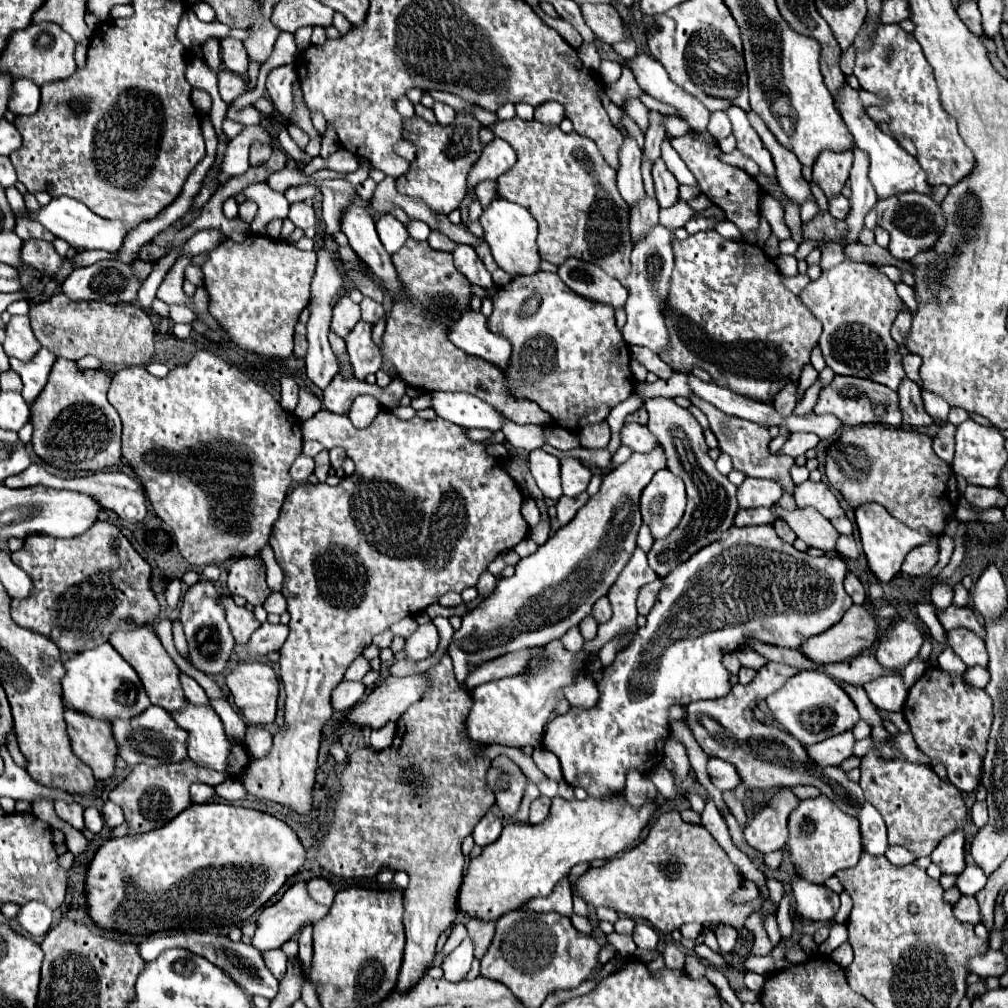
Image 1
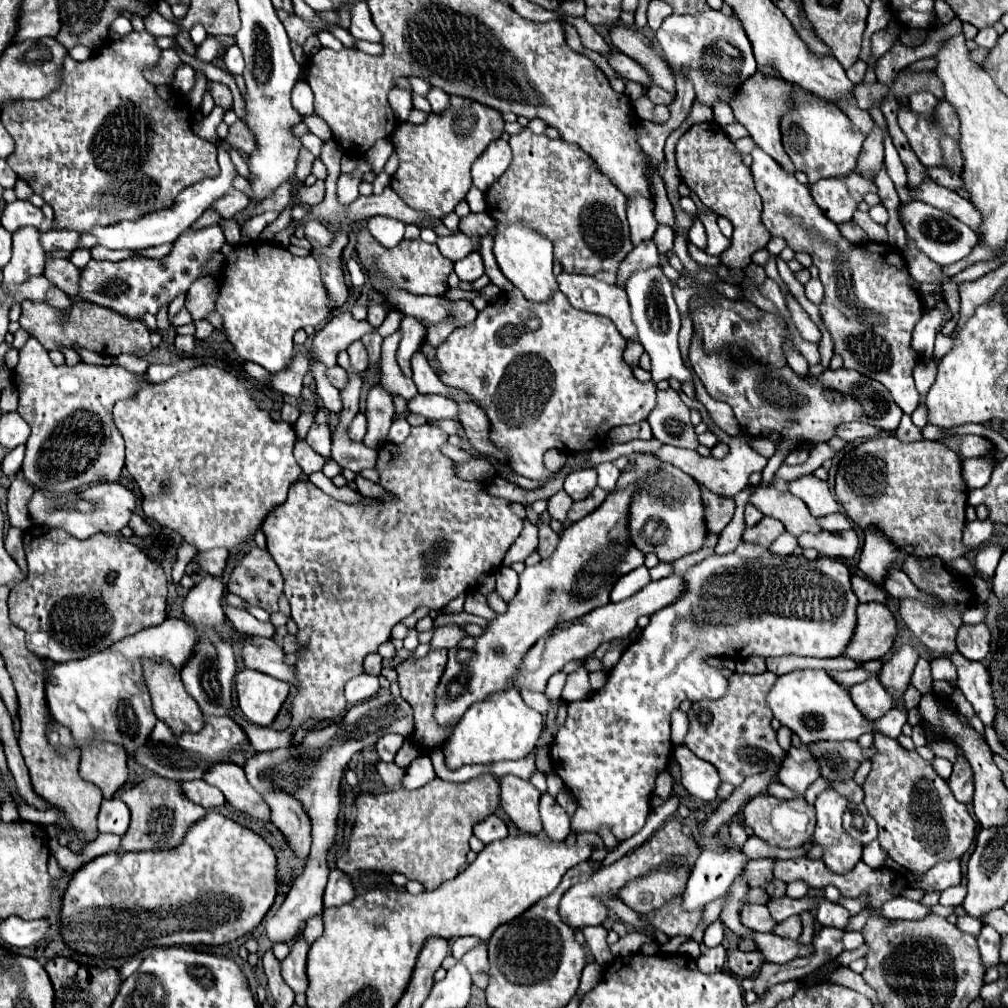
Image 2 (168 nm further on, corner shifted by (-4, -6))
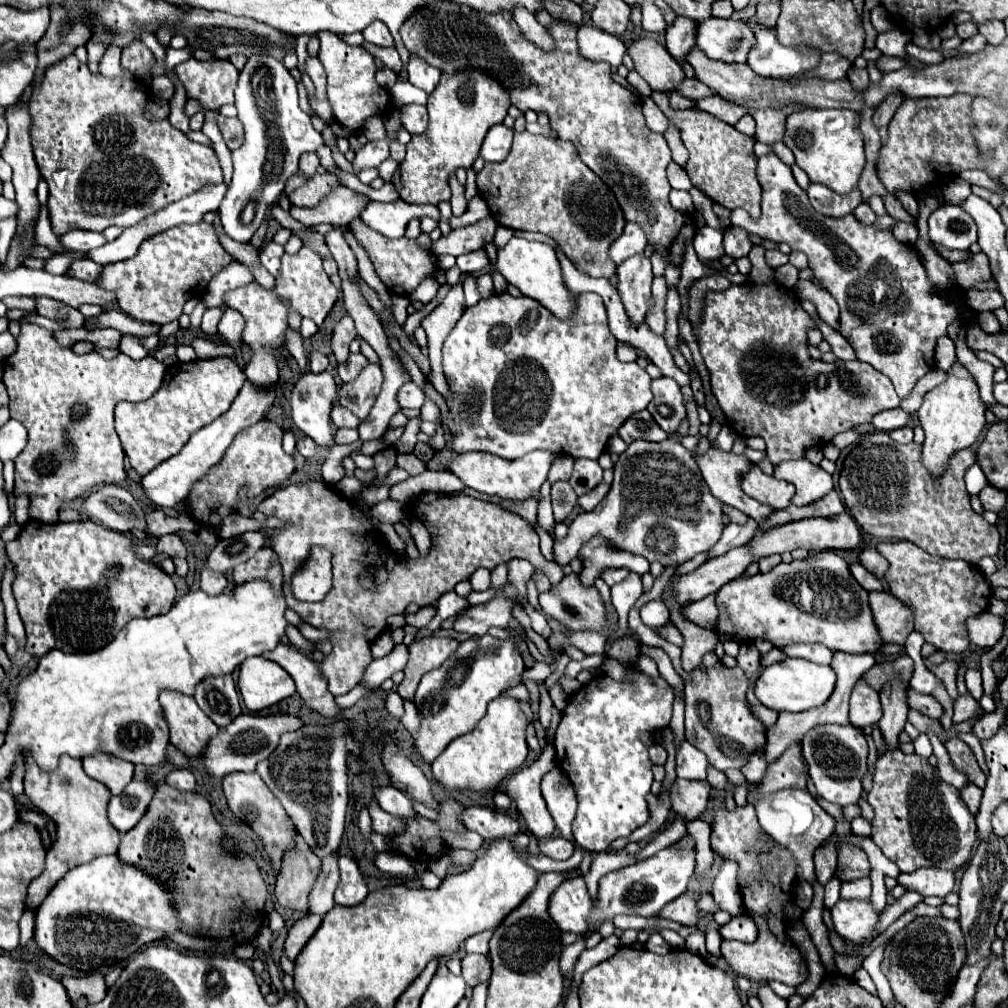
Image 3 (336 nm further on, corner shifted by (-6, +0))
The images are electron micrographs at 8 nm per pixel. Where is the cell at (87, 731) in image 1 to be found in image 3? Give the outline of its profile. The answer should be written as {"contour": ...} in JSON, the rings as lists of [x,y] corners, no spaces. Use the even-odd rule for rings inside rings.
{"contour":[[[95,753],[85,757],[83,769],[91,779],[107,785],[113,795],[119,795],[133,777],[133,763],[111,753]]]}

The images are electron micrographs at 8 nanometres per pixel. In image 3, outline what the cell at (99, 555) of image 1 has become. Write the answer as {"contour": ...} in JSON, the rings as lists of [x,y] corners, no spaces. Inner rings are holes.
{"contour":[[[29,521],[27,525],[23,525],[21,533],[17,539],[13,539],[11,543],[5,545],[7,549],[7,555],[9,559],[13,561],[15,565],[15,583],[13,583],[13,595],[15,595],[15,601],[19,605],[19,615],[25,623],[25,631],[27,631],[27,645],[25,645],[25,651],[29,655],[35,655],[35,657],[43,657],[45,653],[49,653],[51,649],[59,649],[63,653],[87,653],[87,651],[97,651],[101,647],[105,647],[131,619],[137,619],[137,617],[155,617],[155,615],[163,615],[167,613],[171,607],[173,607],[173,599],[175,599],[175,585],[171,581],[171,577],[161,569],[157,567],[153,561],[143,561],[139,557],[135,557],[133,553],[133,539],[121,535],[121,533],[115,533],[103,525],[97,525],[93,521],[73,521],[73,523],[39,523],[39,521]]]}

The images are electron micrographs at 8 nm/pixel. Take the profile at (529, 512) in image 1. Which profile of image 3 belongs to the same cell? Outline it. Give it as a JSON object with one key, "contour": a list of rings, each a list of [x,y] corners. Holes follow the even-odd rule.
{"contour":[[[559,455],[553,465],[551,465],[551,471],[549,471],[549,477],[547,481],[553,485],[555,481],[567,481],[571,477],[571,469],[573,469],[573,457],[569,455]]]}

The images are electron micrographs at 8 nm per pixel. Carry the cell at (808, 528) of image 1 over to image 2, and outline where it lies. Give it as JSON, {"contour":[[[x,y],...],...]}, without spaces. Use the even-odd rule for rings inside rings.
{"contour":[[[773,483],[753,487],[749,503],[755,505],[763,515],[779,519],[785,525],[785,529],[795,537],[799,537],[801,533],[821,531],[817,519],[809,513],[805,503],[787,491],[777,491]]]}

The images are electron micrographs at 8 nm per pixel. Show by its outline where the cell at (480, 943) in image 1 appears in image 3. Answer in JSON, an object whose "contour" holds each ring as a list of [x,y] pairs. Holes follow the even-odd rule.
{"contour":[[[471,953],[471,955],[463,955],[463,969],[461,969],[463,979],[467,981],[469,987],[475,987],[479,983],[489,981],[491,977],[491,963],[487,955],[479,955],[479,953]]]}

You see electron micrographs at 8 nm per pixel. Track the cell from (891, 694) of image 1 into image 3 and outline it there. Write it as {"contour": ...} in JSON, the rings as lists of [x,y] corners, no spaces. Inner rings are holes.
{"contour":[[[859,679],[851,693],[851,711],[849,711],[851,725],[855,727],[875,725],[881,719],[881,715],[883,713],[881,713],[879,693],[865,679]]]}

